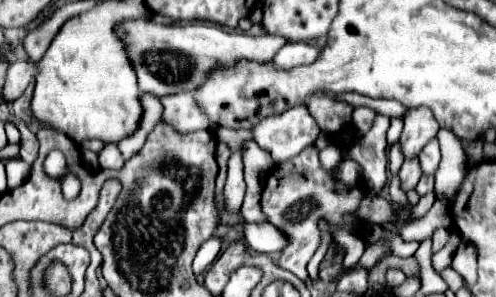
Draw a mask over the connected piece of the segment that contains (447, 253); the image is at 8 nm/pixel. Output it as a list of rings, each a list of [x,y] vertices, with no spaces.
[[[450,228],[450,239],[448,243],[440,252],[434,254],[434,268],[436,268],[436,270],[444,270],[446,266],[450,266],[450,262],[452,262],[452,258],[454,258],[454,252],[456,252],[456,248],[458,248],[458,244],[460,244],[460,240],[462,240],[460,234]]]

